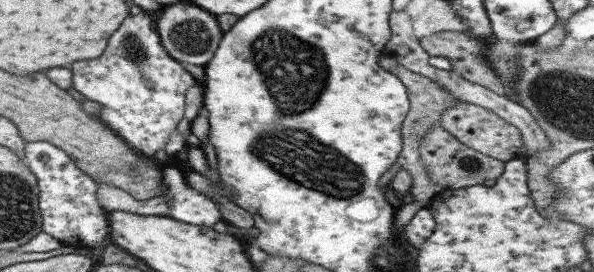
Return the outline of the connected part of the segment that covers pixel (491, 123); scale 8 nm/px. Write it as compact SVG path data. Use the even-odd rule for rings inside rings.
M458 102L456 105L445 109L440 116L440 125L449 131L458 141L467 145L470 149L478 150L484 155L494 159L507 161L523 156L523 137L520 130L502 119L489 109L466 102Z

